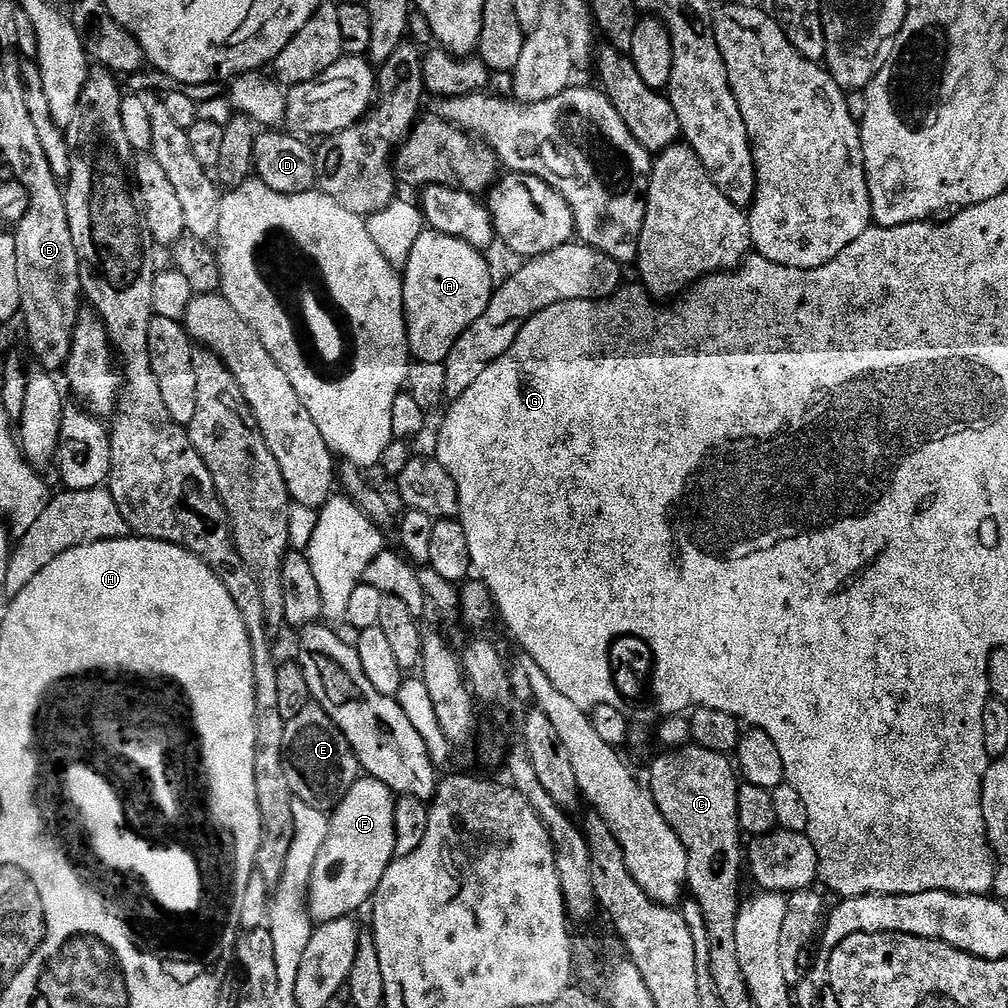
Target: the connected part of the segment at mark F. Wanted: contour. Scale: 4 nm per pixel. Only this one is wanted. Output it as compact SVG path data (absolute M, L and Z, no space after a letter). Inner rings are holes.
M361 778L346 794L344 801L331 813L328 825L328 837L322 846L322 854L316 863L312 875L312 890L308 894L308 907L313 921L325 924L331 920L351 917L360 907L367 905L375 897L380 883L396 854L396 802L392 789L386 787L382 780Z

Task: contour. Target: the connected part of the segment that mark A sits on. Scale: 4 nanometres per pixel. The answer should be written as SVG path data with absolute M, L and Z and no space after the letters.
M425 230L414 242L402 279L408 346L417 361L443 364L454 342L486 310L494 283L484 256L481 249L462 242L462 238L431 230Z

